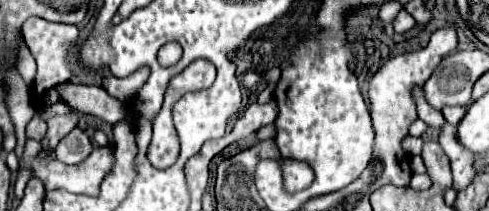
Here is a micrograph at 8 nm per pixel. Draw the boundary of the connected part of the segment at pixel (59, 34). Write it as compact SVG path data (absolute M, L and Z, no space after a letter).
M28 18L22 24L22 36L26 46L30 48L32 56L36 58L36 78L32 84L34 90L34 102L42 102L44 94L54 88L56 84L68 82L68 78L74 74L74 48L78 44L78 28L72 24L56 24L56 22L48 22L42 18Z

